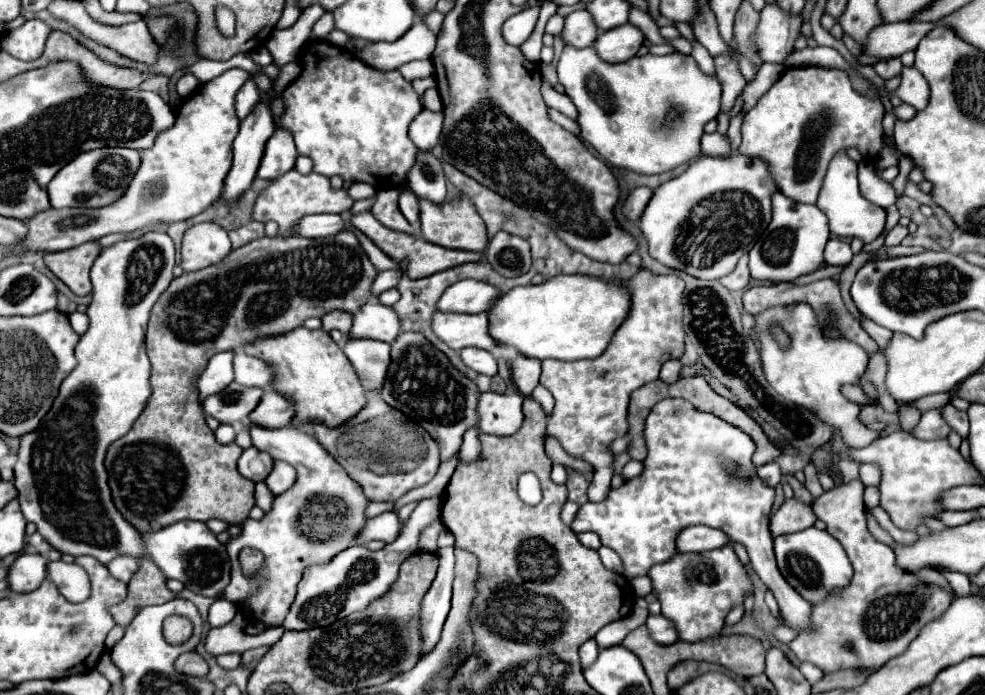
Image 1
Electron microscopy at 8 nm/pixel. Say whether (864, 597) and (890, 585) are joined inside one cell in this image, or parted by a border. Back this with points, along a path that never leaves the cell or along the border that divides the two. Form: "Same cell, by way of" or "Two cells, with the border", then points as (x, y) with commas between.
Same cell, by way of (882, 591)

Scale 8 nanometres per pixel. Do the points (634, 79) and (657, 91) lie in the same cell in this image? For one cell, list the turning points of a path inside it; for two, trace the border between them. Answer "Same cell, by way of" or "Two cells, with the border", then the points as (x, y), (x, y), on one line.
Same cell, by way of (646, 82)

